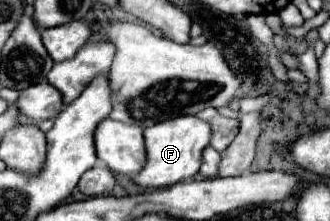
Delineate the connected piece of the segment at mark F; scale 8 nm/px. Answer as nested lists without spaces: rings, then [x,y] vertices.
[[[177,116],[175,120],[165,120],[155,126],[149,126],[143,132],[147,148],[147,164],[131,180],[141,188],[165,188],[181,180],[189,180],[199,172],[201,152],[209,144],[211,128],[195,116]]]

